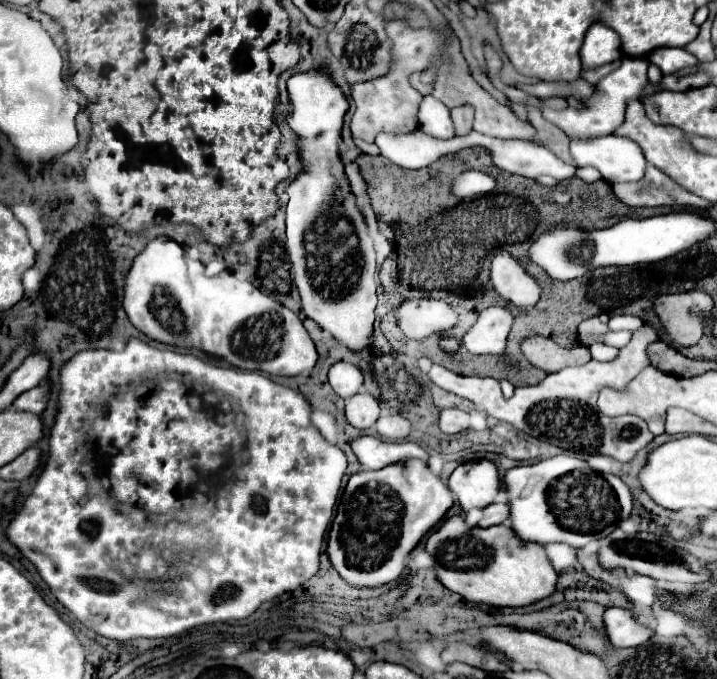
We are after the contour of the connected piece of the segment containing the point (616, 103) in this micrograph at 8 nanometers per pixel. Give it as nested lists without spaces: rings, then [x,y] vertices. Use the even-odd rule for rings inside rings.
[[[625,57],[621,61],[619,69],[615,69],[613,73],[609,73],[607,77],[601,79],[601,83],[597,87],[597,93],[583,103],[581,111],[575,111],[571,107],[565,109],[565,111],[543,109],[543,119],[553,123],[555,127],[559,127],[569,139],[595,139],[595,137],[601,137],[601,135],[609,135],[623,123],[626,102],[629,99],[637,99],[641,91],[645,89],[645,85],[649,83],[647,69],[649,69],[647,59]]]

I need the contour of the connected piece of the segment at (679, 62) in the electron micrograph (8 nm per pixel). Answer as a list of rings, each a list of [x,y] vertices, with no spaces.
[[[661,47],[649,53],[649,61],[661,69],[663,75],[677,73],[685,67],[693,67],[699,63],[699,59],[685,49],[671,49],[671,47]]]

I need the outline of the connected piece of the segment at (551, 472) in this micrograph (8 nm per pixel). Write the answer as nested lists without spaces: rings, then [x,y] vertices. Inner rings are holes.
[[[557,455],[531,465],[513,467],[503,475],[503,487],[507,491],[509,503],[509,519],[505,525],[509,525],[515,531],[517,539],[523,543],[567,543],[571,547],[583,547],[591,541],[607,537],[621,519],[627,519],[631,515],[633,509],[631,493],[617,475],[593,471],[587,461],[569,455]]]

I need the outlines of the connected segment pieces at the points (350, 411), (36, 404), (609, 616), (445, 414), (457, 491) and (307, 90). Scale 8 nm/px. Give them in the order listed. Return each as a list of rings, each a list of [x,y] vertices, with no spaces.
[[[357,393],[347,401],[345,417],[355,429],[369,429],[379,417],[379,403],[367,393]]]
[[[33,387],[13,401],[13,409],[41,413],[45,409],[45,403],[47,403],[47,387]]]
[[[611,607],[605,611],[603,627],[613,649],[627,649],[627,647],[643,645],[653,635],[649,629],[643,629],[637,623],[633,623],[631,611],[625,611],[619,607]]]
[[[443,409],[441,415],[439,415],[439,429],[447,435],[453,435],[453,433],[461,433],[465,429],[469,429],[469,421],[471,421],[471,415],[465,413],[465,411],[459,411],[459,409]]]
[[[469,461],[469,463],[461,463],[449,477],[447,481],[449,491],[455,495],[455,501],[461,505],[461,509],[467,513],[469,509],[483,509],[487,505],[493,503],[495,495],[501,491],[501,481],[499,481],[499,473],[495,469],[495,465],[491,461]]]
[[[327,67],[309,69],[303,73],[295,73],[287,81],[291,111],[287,115],[289,127],[299,135],[301,141],[301,159],[305,169],[297,175],[297,179],[289,185],[289,203],[287,203],[287,241],[285,253],[291,261],[291,277],[301,295],[301,307],[307,317],[311,317],[319,327],[331,333],[339,343],[343,343],[351,351],[363,351],[371,345],[373,337],[373,321],[375,321],[375,249],[373,241],[367,233],[367,225],[363,215],[357,211],[355,197],[349,185],[339,183],[331,173],[331,163],[339,151],[343,115],[349,109],[349,99],[341,91],[341,87],[333,81],[331,71]]]

